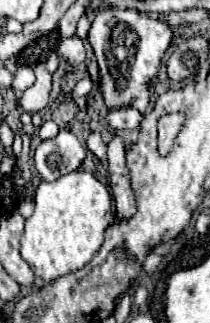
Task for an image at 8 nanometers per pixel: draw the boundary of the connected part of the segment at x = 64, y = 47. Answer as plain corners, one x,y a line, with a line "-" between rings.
72,36
72,38
64,40
58,50
60,50
62,60
70,62
72,66
80,64
80,62
84,60
84,56
86,56
86,54
84,54
84,46
82,46
82,40
80,40
78,36

